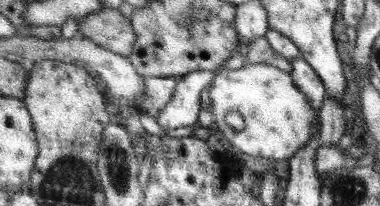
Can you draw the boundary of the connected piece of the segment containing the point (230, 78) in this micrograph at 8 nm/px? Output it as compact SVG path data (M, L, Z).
M246 62L240 69L222 70L217 72L215 79L213 79L209 87L209 99L211 101L211 113L215 116L215 124L213 127L219 129L222 133L222 137L225 137L231 145L249 155L260 155L261 157L285 162L288 158L292 158L297 151L307 146L308 143L312 141L313 137L318 137L320 135L320 114L312 107L312 102L308 98L308 95L300 90L300 86L295 82L295 77L291 73L285 72L267 63L261 62L258 64L251 64Z

